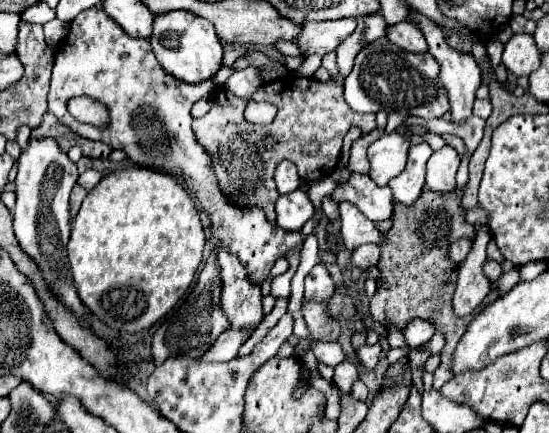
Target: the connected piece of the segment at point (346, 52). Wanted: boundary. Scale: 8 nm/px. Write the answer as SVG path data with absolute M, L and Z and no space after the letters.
M357 18L357 28L351 36L347 36L337 50L337 64L339 64L339 72L341 76L347 76L353 68L353 58L359 54L359 50L363 48L361 42L361 30L363 30L363 18Z

